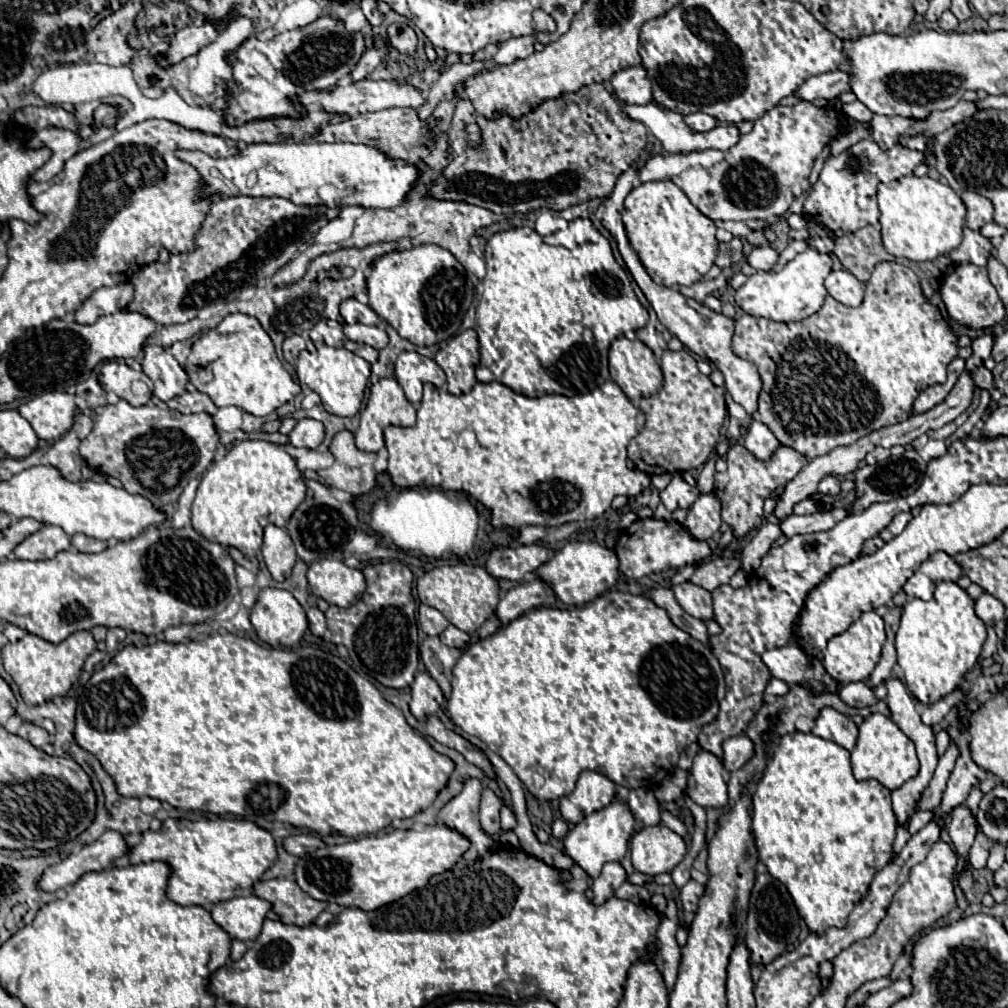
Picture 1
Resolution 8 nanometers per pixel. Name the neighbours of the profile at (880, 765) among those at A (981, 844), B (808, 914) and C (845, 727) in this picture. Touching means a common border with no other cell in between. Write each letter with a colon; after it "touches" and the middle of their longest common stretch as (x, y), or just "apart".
A: apart
B: touches (865, 780)
C: touches (857, 738)

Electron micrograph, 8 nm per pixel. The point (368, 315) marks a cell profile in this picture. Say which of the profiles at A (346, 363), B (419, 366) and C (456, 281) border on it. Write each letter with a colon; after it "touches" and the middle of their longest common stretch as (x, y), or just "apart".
A: apart
B: apart
C: touches (375, 311)

